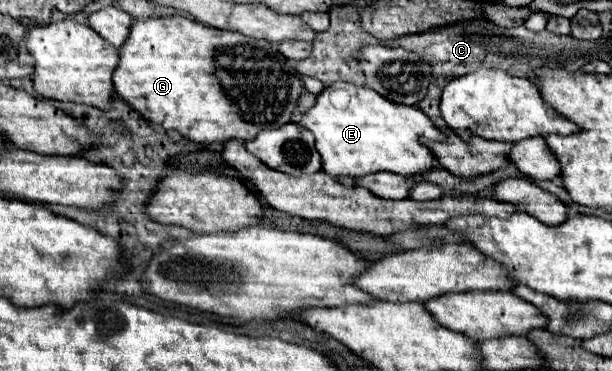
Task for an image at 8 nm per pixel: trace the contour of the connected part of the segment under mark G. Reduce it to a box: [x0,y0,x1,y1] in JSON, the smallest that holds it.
[113,16,305,144]

